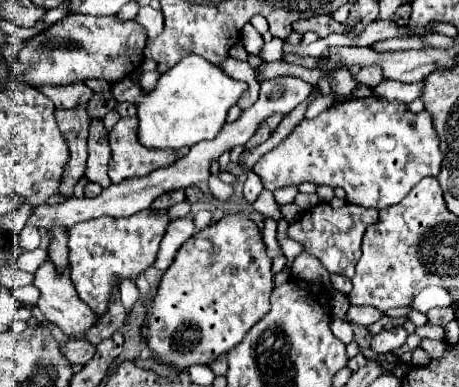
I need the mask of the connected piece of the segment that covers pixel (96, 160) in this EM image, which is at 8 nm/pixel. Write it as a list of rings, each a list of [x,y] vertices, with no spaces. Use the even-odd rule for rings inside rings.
[[[91,120],[89,128],[89,160],[87,160],[87,178],[89,182],[99,184],[101,188],[111,186],[111,180],[107,176],[107,164],[109,164],[109,144],[107,144],[107,130],[103,126],[103,120]]]

